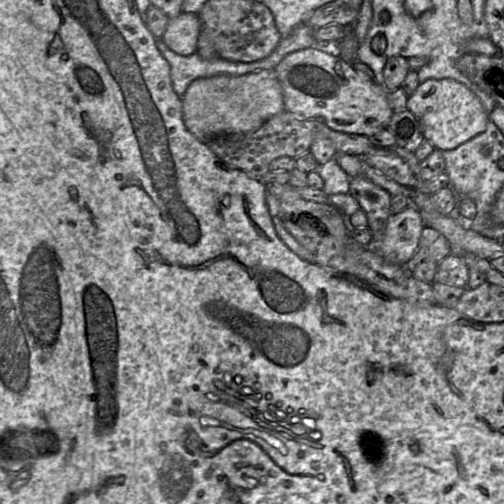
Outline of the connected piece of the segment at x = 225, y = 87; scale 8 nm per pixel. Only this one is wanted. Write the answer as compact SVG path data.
M274 69L198 78L189 84L181 98L184 124L200 141L209 141L218 135L253 132L285 110L283 89Z

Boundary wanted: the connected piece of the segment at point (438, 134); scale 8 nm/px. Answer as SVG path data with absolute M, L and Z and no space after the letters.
M428 79L408 97L407 109L419 120L424 138L435 149L451 150L482 134L490 120L479 98L454 79Z

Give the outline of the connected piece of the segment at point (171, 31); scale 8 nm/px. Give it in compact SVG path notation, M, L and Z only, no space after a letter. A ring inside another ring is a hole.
M181 12L177 17L168 19L166 30L161 37L162 41L173 52L188 56L196 53L201 21L198 14Z

